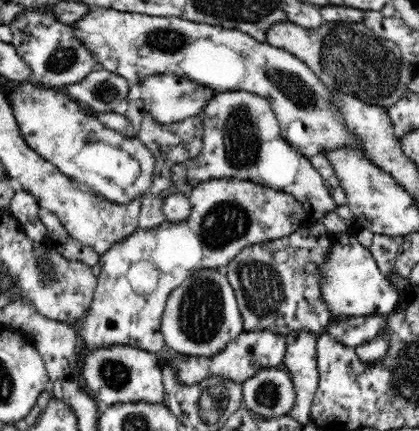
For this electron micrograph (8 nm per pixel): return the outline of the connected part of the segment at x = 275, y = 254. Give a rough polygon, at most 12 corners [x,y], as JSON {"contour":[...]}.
{"contour":[[318,220],[244,246],[222,271],[244,331],[320,337],[332,320]]}

